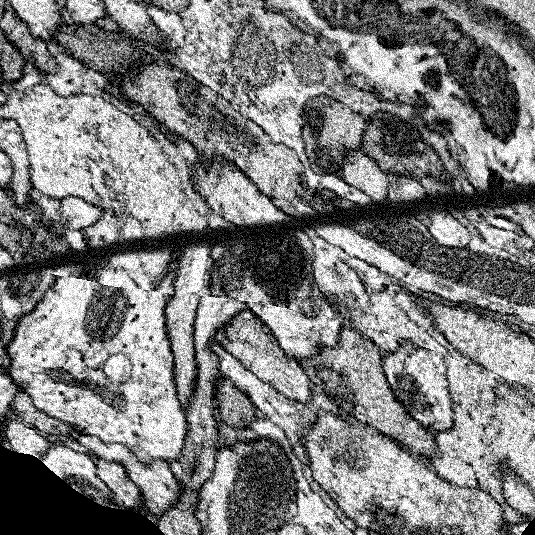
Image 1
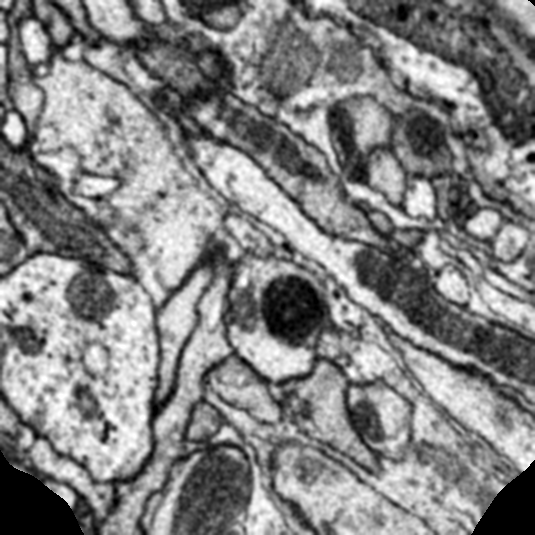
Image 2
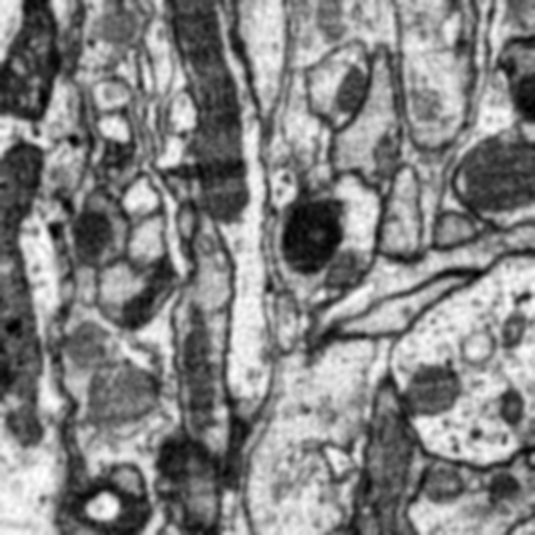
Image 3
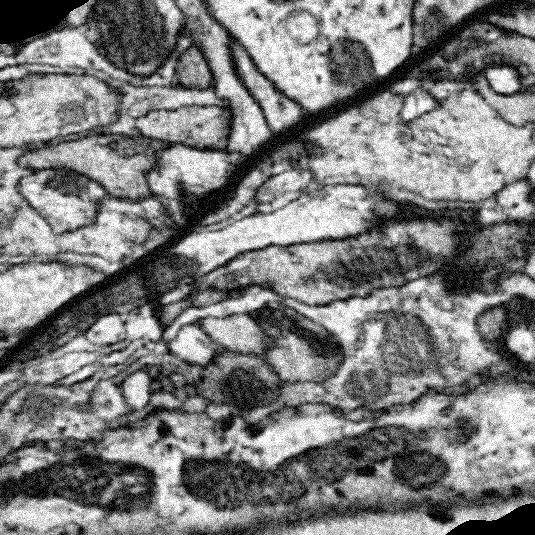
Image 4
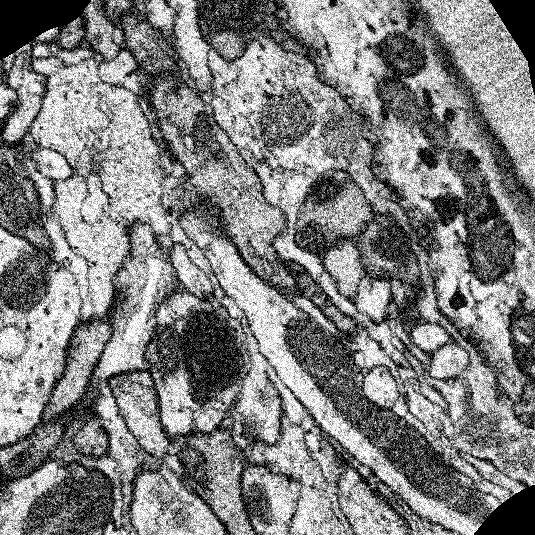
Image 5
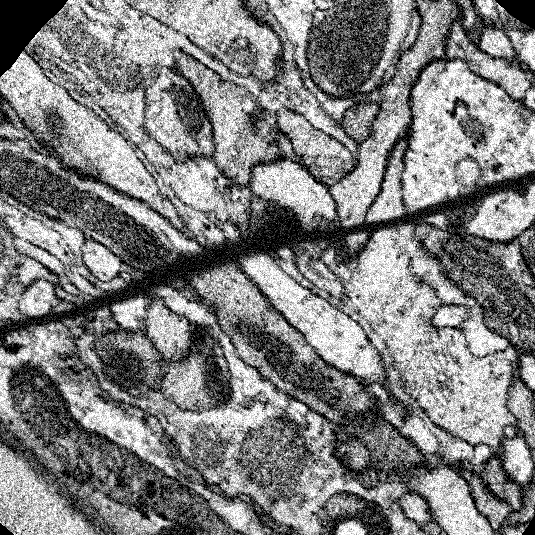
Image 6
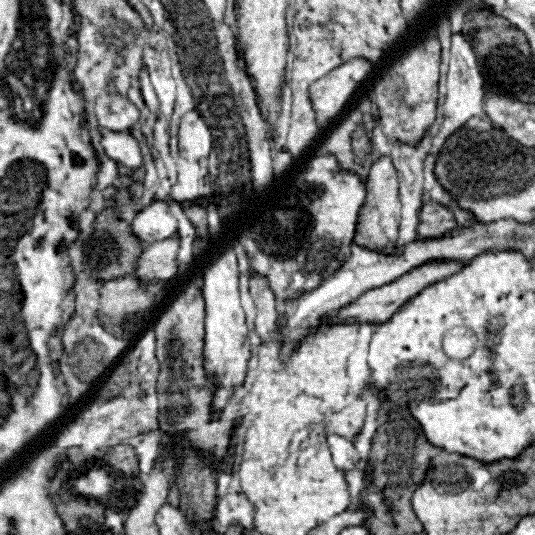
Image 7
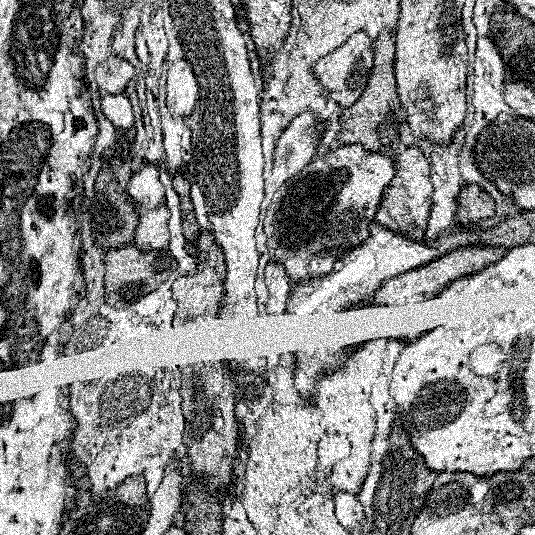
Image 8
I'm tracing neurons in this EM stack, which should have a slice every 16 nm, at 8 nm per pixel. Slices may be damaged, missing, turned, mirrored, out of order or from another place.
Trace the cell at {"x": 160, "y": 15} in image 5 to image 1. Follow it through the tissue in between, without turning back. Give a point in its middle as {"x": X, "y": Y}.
{"x": 83, "y": 10}

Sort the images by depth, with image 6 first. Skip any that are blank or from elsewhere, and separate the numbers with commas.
6, 2, 3, 4, 7, 1, 8, 5

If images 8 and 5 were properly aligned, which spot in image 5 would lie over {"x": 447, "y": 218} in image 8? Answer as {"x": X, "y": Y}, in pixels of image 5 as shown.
{"x": 105, "y": 411}

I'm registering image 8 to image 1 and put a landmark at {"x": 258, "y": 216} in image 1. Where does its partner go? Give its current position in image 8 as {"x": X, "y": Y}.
{"x": 240, "y": 284}

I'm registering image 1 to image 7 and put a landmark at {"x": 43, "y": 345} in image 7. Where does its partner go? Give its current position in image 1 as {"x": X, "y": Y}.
{"x": 336, "y": 38}

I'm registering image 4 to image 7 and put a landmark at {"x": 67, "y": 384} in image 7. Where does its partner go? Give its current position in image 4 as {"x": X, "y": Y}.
{"x": 393, "y": 402}

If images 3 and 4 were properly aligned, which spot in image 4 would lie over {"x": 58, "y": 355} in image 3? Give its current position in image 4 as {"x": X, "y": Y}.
{"x": 381, "y": 410}

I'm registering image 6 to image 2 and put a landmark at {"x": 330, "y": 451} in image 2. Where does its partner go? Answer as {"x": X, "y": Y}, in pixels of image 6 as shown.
{"x": 220, "y": 69}

